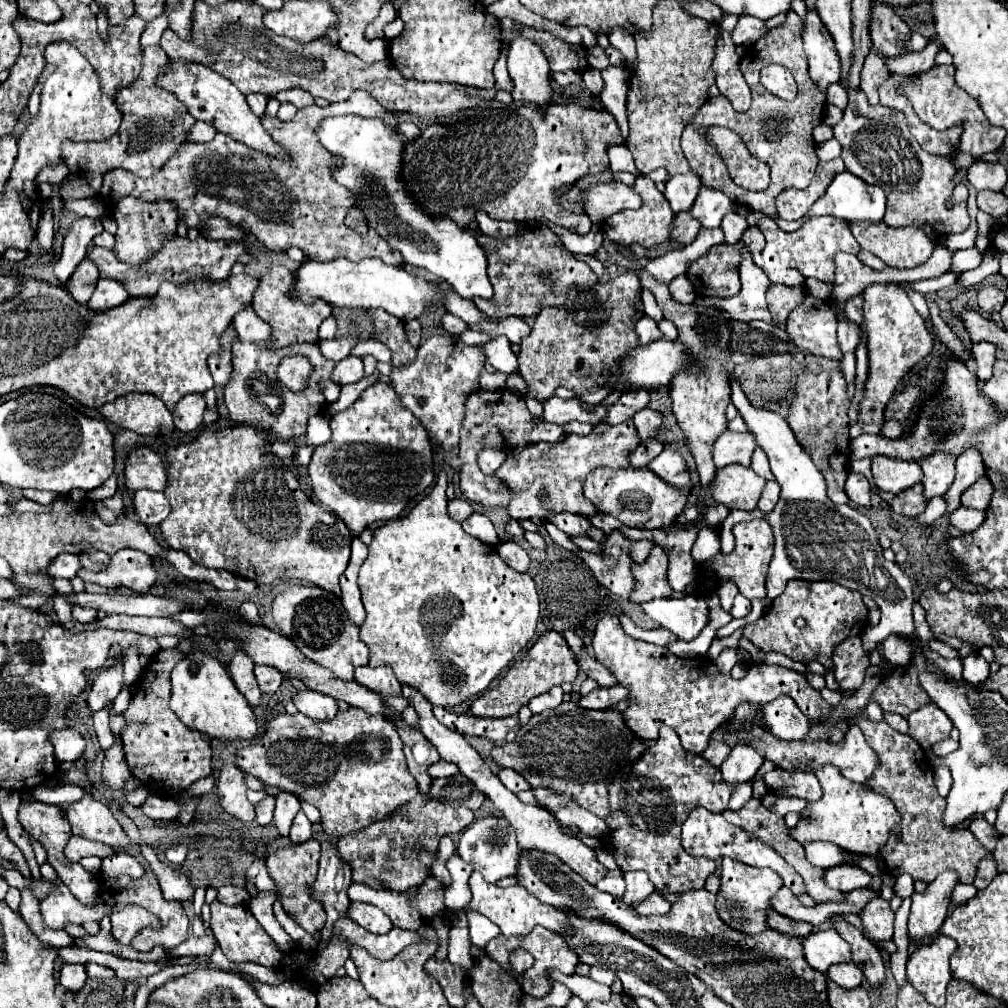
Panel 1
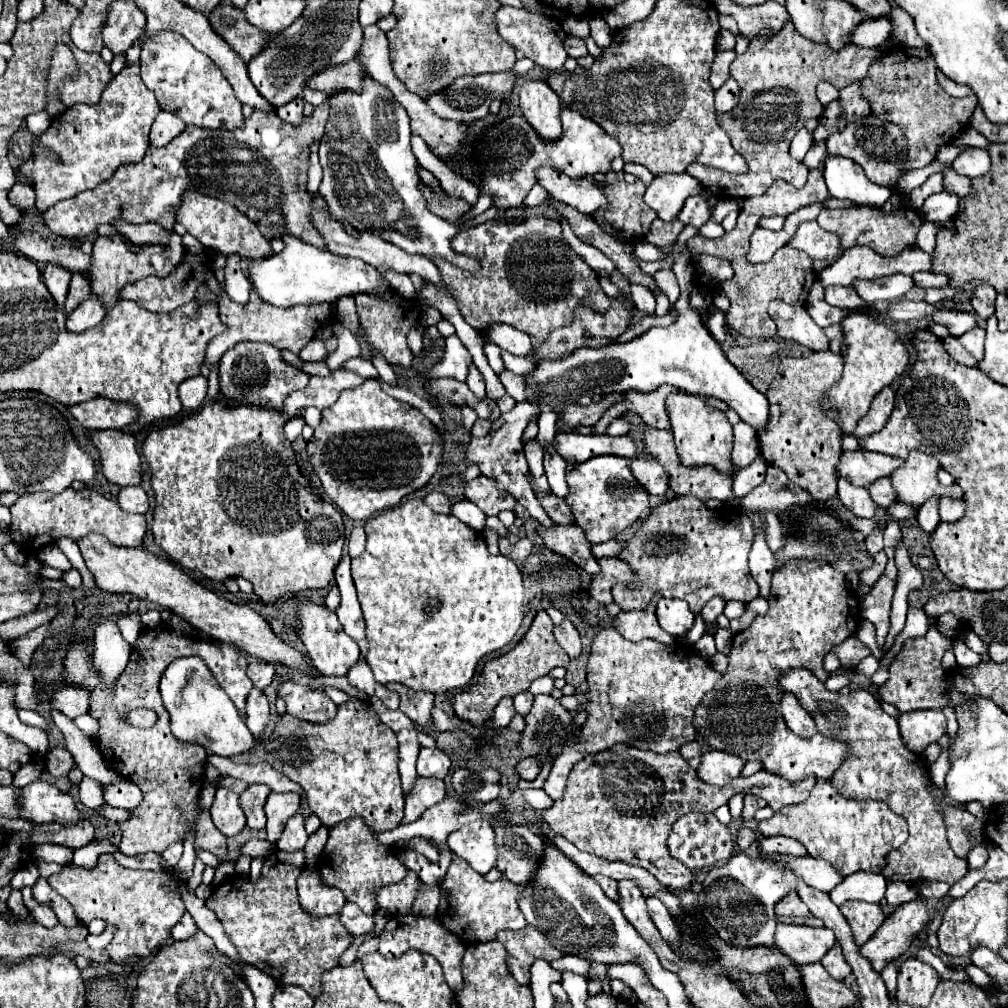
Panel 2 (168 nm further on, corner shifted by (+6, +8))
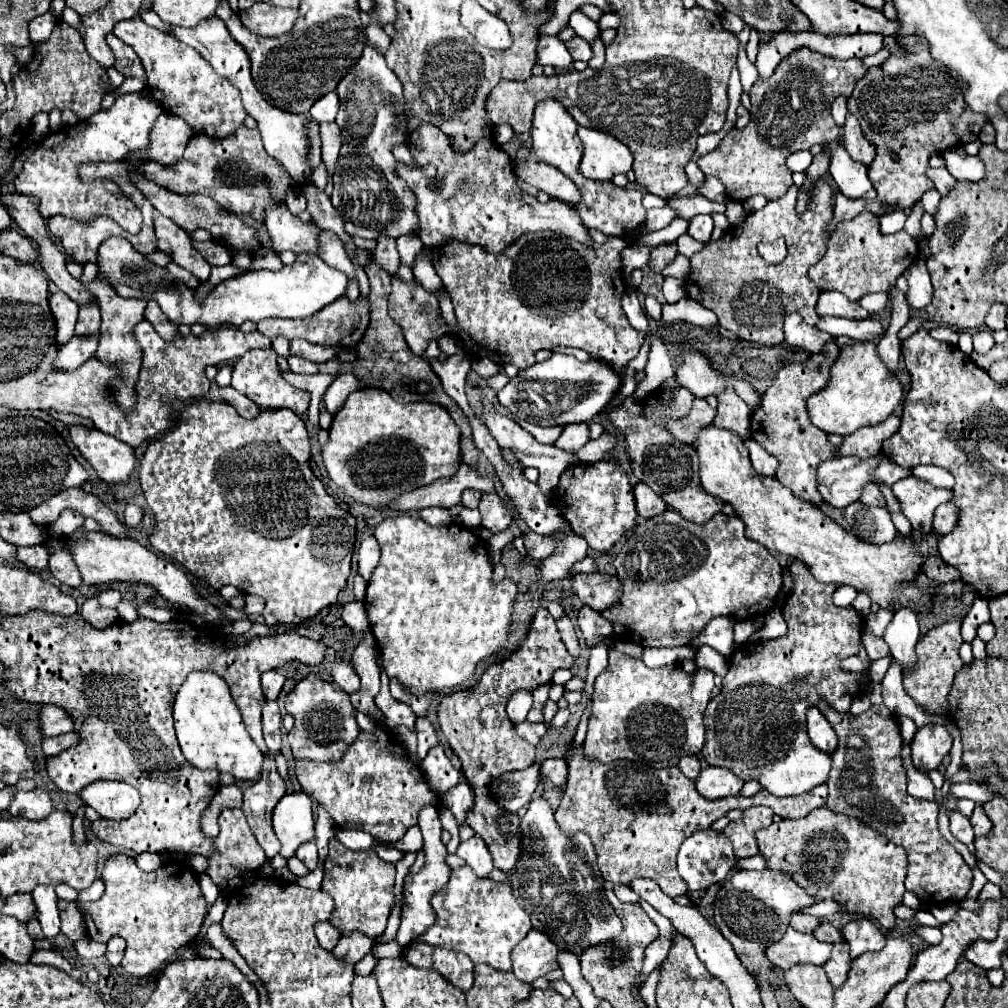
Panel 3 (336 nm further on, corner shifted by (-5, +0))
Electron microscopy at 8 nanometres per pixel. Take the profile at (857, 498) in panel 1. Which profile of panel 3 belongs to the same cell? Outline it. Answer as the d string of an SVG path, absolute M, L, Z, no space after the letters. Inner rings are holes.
M853 502L845 508L845 520L849 530L867 544L887 544L897 538L897 528L885 508L869 508L861 502Z

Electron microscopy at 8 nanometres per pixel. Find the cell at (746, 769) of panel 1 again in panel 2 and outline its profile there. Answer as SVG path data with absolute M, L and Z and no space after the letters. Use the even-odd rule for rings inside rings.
M706 750L702 756L702 764L698 768L698 776L714 786L724 786L732 778L740 774L744 768L744 760L738 756L732 756L728 752L716 752L716 750Z

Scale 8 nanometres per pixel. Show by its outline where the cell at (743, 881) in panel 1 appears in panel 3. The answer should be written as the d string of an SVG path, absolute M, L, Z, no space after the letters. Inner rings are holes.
M737 870L721 886L713 904L713 918L721 934L733 944L749 974L757 980L769 980L773 984L773 980L777 980L777 972L771 968L771 962L765 956L765 948L769 942L777 942L783 936L793 912L799 912L811 904L815 904L815 898L807 896L803 888L799 888L789 876L783 876L781 872Z

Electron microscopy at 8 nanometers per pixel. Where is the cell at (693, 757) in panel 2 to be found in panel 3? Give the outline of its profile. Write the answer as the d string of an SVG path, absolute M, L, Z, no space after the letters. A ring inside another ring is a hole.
M683 756L683 760L679 760L677 766L679 766L679 770L681 770L689 780L695 780L697 774L699 774L699 770L701 770L697 756Z

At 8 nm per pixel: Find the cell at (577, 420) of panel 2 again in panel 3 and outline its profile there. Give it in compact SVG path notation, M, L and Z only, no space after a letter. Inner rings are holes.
M583 422L583 424L567 424L563 434L555 440L555 446L565 452L577 452L587 442L589 442L589 426Z

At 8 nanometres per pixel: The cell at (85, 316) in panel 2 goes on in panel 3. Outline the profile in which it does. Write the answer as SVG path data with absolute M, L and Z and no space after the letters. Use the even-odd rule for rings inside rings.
M99 334L97 336L73 336L57 354L55 358L55 370L71 372L79 368L83 362L87 362L95 350L97 350Z

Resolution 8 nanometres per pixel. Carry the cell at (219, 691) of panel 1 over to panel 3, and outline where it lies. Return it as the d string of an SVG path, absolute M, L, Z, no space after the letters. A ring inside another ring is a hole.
M191 672L175 696L173 716L175 716L175 730L177 730L179 746L191 766L195 766L199 770L217 770L221 774L231 774L231 776L235 776L235 780L243 780L243 782L247 782L247 780L253 782L259 778L263 754L255 746L251 736L247 734L239 708L233 702L233 698L229 694L229 686L221 676L211 674L211 672Z

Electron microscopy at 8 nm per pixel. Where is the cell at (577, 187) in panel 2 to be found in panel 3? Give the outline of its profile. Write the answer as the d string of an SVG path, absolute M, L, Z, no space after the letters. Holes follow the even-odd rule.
M513 160L513 174L521 178L525 184L533 186L535 190L541 190L557 200L577 204L581 200L581 194L577 186L563 176L559 170L551 168L543 162L529 162L529 160Z

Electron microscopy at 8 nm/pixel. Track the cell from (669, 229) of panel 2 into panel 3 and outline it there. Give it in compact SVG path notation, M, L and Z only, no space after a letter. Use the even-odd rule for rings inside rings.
M661 244L651 252L651 262L649 268L653 272L661 272L673 258L677 256L677 246L675 244Z

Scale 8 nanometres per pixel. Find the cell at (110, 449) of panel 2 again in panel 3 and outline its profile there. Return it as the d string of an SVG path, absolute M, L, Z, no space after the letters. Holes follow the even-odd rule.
M69 426L71 442L107 484L125 482L135 468L135 452L121 440L97 428Z

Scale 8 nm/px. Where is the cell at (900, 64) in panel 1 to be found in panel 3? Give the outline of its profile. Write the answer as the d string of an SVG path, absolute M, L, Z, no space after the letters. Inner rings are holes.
M799 48L785 56L773 76L769 80L757 80L753 84L750 92L750 100L753 102L751 108L751 122L747 128L737 130L733 128L721 142L721 146L699 158L699 168L703 170L705 176L715 176L723 182L727 188L727 198L745 202L747 198L755 194L763 194L769 200L775 200L787 192L787 188L793 184L791 182L791 172L785 166L785 152L793 154L797 150L809 150L813 144L823 144L823 142L833 142L839 138L839 128L831 118L831 104L835 96L845 94L851 96L855 82L867 72L867 66L861 64L859 58L851 60L837 60L823 56L819 52L811 52L809 48Z

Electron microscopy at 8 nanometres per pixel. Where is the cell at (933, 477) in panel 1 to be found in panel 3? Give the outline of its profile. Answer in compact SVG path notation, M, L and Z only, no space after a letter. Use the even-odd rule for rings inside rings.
M915 476L903 478L891 486L893 496L899 500L901 512L911 522L913 530L929 534L933 528L933 512L939 504L951 500L951 490L933 488L931 484L917 480Z

